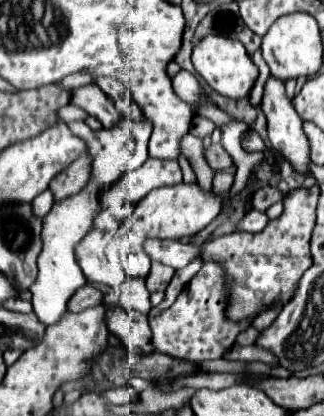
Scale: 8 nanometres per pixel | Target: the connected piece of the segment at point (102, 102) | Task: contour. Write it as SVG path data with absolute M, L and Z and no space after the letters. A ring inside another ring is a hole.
M97 84L77 88L71 94L71 102L75 106L83 108L87 114L95 116L103 124L103 128L113 128L123 120L123 116L117 112L113 102L101 92L101 88Z

